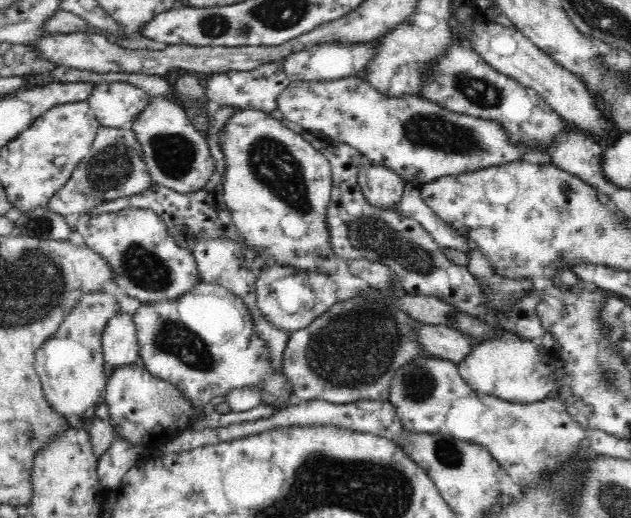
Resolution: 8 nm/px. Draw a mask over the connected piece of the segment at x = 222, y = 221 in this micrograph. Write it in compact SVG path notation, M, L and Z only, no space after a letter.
M216 172L212 174L210 180L202 187L192 194L179 194L175 190L160 186L153 182L146 187L145 191L136 194L133 201L129 201L127 198L118 198L118 200L112 200L112 202L106 202L106 204L100 204L96 208L92 208L87 214L90 216L98 216L104 212L116 212L127 208L133 203L135 207L146 208L153 210L164 221L167 228L167 233L176 241L176 244L180 248L185 248L189 252L193 252L196 248L196 243L191 243L191 239L200 240L200 238L231 238L236 242L241 243L243 253L245 256L246 268L250 269L252 273L257 274L263 268L263 260L258 256L258 249L256 247L248 247L244 245L240 233L238 233L238 227L232 221L232 215L228 211L227 205L223 198L223 175L219 175Z

